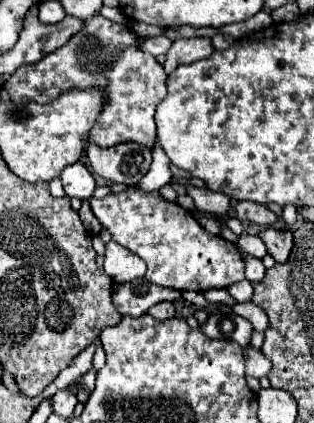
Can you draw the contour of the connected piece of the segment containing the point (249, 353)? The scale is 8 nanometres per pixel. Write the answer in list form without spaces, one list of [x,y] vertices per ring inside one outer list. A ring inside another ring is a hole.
[[[250,345],[244,347],[244,359],[246,359],[246,375],[260,379],[270,373],[270,361]]]

